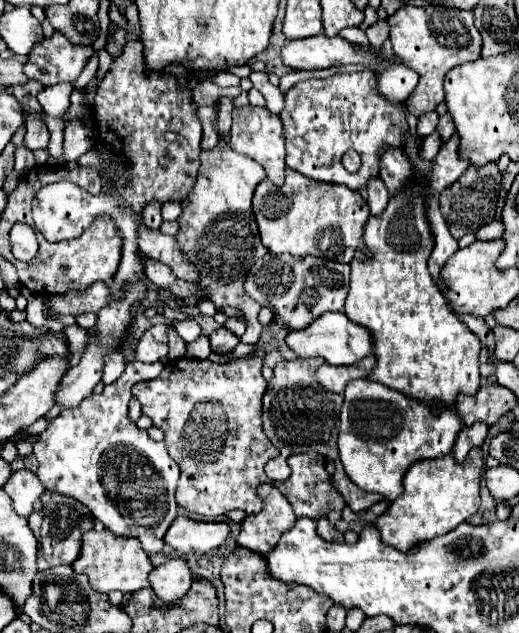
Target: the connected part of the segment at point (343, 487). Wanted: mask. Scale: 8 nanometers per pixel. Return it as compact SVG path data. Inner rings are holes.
M338 458L334 460L334 466L336 466L336 470L334 470L336 486L338 486L340 494L344 496L346 504L350 506L352 512L362 512L362 510L366 510L366 508L370 508L372 504L376 504L376 502L382 500L380 494L370 494L370 492L360 490L360 488L346 476L346 472L344 472L344 468L342 468L342 462L340 462Z

